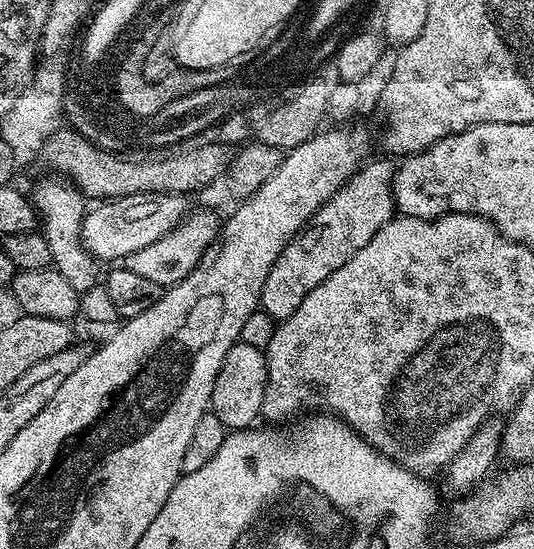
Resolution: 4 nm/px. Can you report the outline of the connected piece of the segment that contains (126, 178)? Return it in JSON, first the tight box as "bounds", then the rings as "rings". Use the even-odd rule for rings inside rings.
{"bounds":[45,131,229,199],"rings":[[[76,131],[69,133],[56,132],[46,142],[45,154],[47,161],[56,169],[56,174],[62,175],[74,185],[84,198],[114,199],[128,197],[134,193],[177,193],[191,195],[194,189],[203,189],[215,180],[224,176],[229,164],[229,149],[226,144],[195,145],[192,149],[180,148],[180,153],[174,157],[147,159],[137,164],[125,159],[126,156],[115,154],[99,145],[95,145]],[[133,169],[135,175],[133,175]]]}

